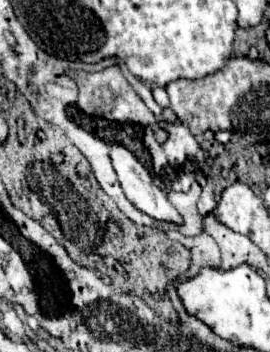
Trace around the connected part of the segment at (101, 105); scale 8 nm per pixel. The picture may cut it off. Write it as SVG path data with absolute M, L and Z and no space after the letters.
M112 65L104 71L98 73L70 73L74 77L74 81L78 83L78 107L86 113L86 115L94 115L94 117L102 117L108 121L116 121L116 123L138 123L142 127L152 127L156 123L152 111L144 105L144 101L134 93L134 89L130 87L130 83L124 79L124 75L120 73L118 65Z

